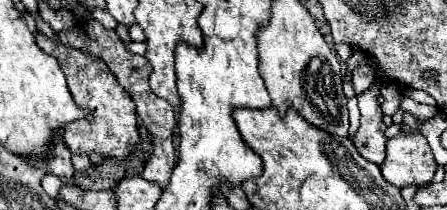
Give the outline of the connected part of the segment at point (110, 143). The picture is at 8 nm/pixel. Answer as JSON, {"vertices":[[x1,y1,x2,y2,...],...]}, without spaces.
{"vertices":[[35,32,39,48,47,50,47,54,55,58,63,58,63,74,67,76,69,92,79,108,87,110,87,116,81,120,75,120,67,124,61,132,65,146,73,154,89,154,99,152,103,156,115,156,123,158,129,154,129,150,139,142,137,132,137,116,135,116,135,102,133,98,117,84,115,76,109,72,105,62,101,62,97,56,89,56,83,50,75,50,65,46,59,40,47,38,43,32]]}

